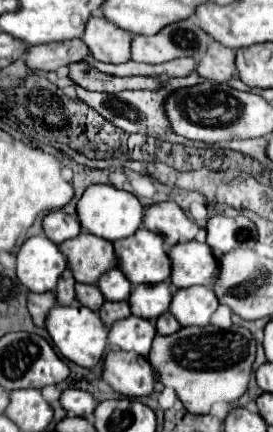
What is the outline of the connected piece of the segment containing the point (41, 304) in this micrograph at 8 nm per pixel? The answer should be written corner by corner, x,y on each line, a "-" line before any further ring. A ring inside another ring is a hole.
43,292
43,294
29,294
29,300
27,300
27,308
33,316
33,322
39,326
39,328
45,328
45,320
47,320
47,314
49,310
57,304
57,298
55,298
55,292

